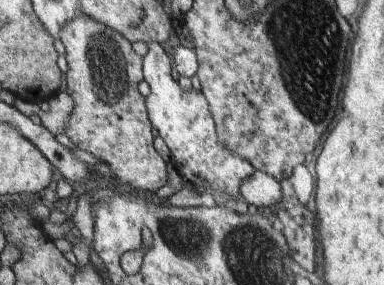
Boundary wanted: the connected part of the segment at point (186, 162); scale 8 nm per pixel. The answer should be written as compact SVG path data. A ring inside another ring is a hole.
M148 43L148 52L142 62L144 80L150 86L146 107L151 124L159 132L171 151L171 160L178 174L189 180L196 192L224 193L233 200L240 200L241 183L256 168L244 158L229 151L219 140L215 123L203 91L183 90L171 75L171 60L159 43Z

